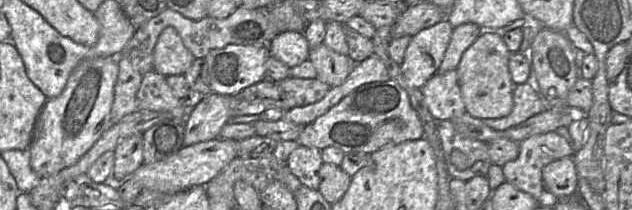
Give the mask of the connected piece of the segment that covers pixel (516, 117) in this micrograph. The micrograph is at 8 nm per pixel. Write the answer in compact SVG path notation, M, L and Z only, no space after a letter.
M528 83L514 84L513 103L513 109L508 116L502 118L482 119L482 121L488 127L494 130L501 131L519 125L520 123L528 120L530 117L546 110L545 106L537 96L536 92Z

